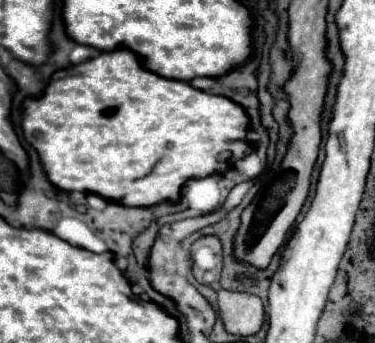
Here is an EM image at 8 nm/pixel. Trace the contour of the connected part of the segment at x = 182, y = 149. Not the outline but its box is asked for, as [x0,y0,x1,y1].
[23,49,249,207]

